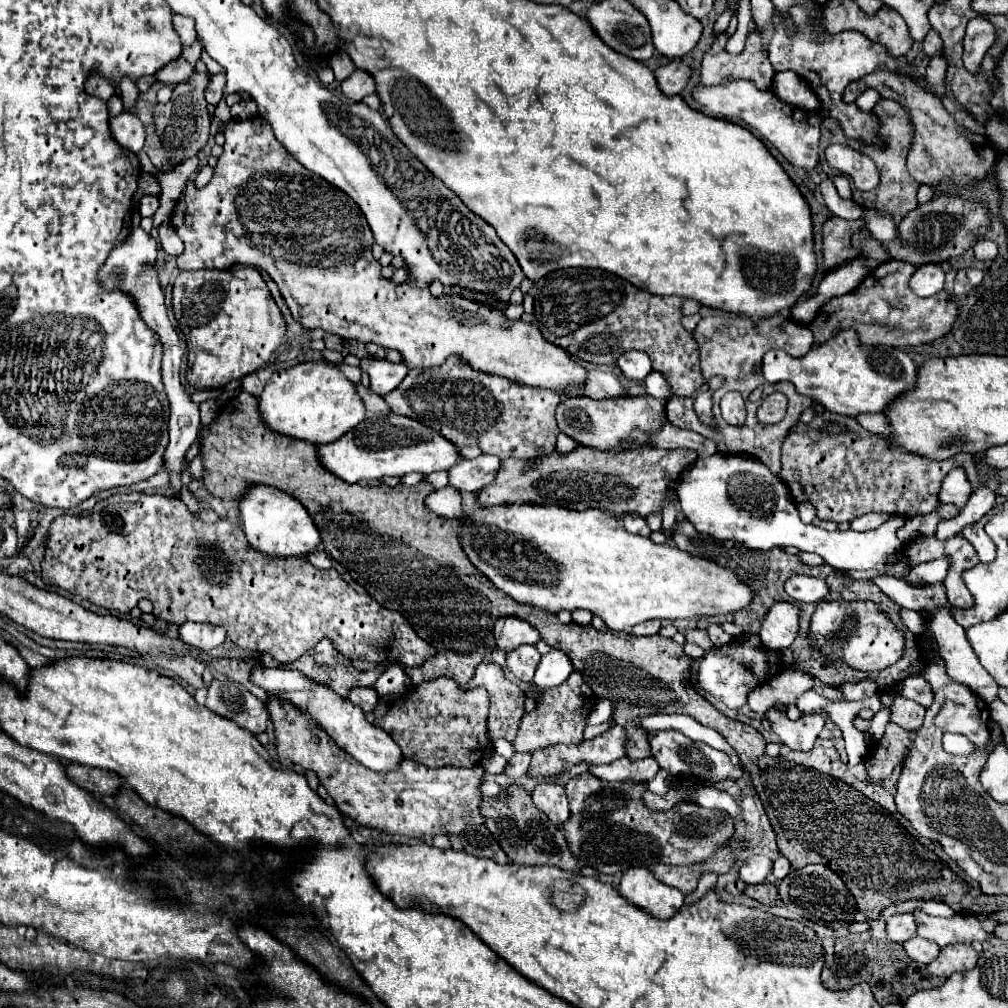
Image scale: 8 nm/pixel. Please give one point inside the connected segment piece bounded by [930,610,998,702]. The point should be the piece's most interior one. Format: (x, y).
(960, 660)

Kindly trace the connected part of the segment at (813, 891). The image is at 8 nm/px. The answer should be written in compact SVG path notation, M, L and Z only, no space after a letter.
M810 864L800 870L790 870L790 874L778 882L778 894L780 894L780 900L784 902L784 906L790 912L794 912L798 918L810 920L810 922L816 922L822 926L830 926L834 930L846 928L848 924L852 924L854 914L858 912L856 902L854 902L850 890L846 888L846 884L842 882L842 878L820 864L814 864L814 866Z

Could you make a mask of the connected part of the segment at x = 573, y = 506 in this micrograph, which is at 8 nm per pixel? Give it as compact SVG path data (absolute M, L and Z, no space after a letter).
M576 448L568 454L552 452L540 462L524 462L518 458L502 460L498 476L492 484L478 492L478 504L508 506L508 504L538 504L538 506L564 506L570 510L598 508L616 518L624 514L648 516L662 510L664 494L676 488L676 478L684 468L696 460L694 450L662 450L640 448L630 452L600 452L592 448Z

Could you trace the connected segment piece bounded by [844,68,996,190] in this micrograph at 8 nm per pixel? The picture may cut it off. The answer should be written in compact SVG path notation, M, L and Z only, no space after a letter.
M876 68L872 74L854 80L844 90L844 102L854 102L856 96L866 90L874 88L880 92L882 98L896 98L898 102L904 102L908 106L908 112L912 114L912 146L908 152L908 172L920 182L920 184L932 184L936 190L950 188L954 184L974 184L974 180L982 180L984 174L994 166L996 152L980 134L972 134L964 128L960 128L954 118L944 110L940 98L934 94L922 90L918 82L910 76L890 72L884 68Z

